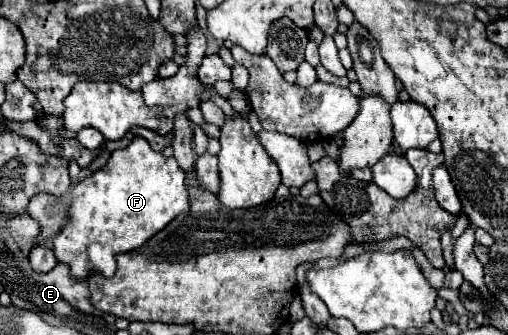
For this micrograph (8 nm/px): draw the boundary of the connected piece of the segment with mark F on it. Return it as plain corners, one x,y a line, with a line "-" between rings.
136,136
126,148
114,150
100,170
72,186
68,222
54,238
54,254
58,262
70,266
70,276
74,280
88,280
94,274
100,274
104,278
114,276
118,254
140,248
180,212
190,210
184,178
186,176
174,158
164,158
160,152
154,152
150,144
140,136

